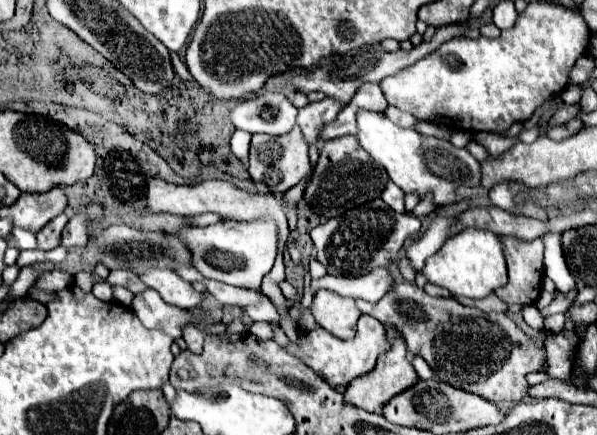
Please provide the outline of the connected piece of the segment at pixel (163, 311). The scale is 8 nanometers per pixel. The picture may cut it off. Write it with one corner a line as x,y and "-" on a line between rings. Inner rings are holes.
146,289
142,295
134,295
134,301
130,305
134,315
142,321
144,327
150,329
162,329
172,339
178,339
182,335
184,325
202,325
202,317
194,317
190,311
168,305
158,291

